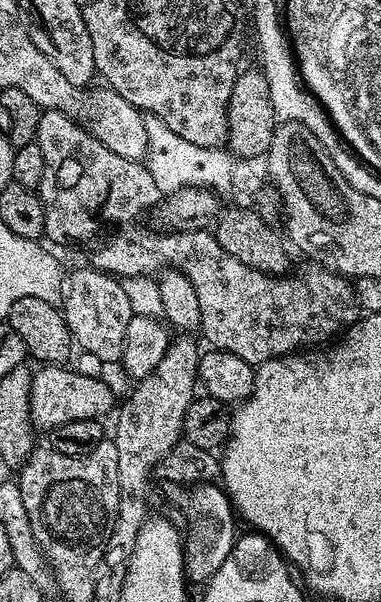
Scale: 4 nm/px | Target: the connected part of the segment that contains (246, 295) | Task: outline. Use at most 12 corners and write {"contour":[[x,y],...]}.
{"contour":[[42,111],[45,236],[118,278],[181,272],[216,351],[260,366],[357,323],[328,267],[269,275],[212,231],[137,224],[163,194]]}

